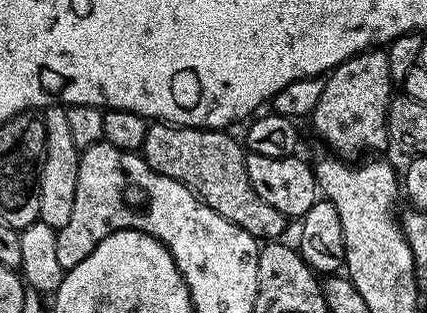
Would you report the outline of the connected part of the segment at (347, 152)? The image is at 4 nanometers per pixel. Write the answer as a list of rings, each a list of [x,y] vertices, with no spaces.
[[[380,48],[364,50],[350,60],[338,64],[324,78],[318,108],[314,108],[310,115],[312,130],[332,149],[329,151],[333,155],[345,160],[371,155],[368,154],[371,150],[380,150],[384,145],[389,145],[388,104],[393,94],[394,83],[390,76],[387,53]]]

